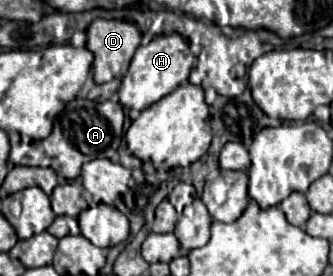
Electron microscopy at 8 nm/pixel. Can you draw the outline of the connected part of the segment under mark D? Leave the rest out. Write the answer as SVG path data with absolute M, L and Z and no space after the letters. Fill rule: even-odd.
M94 19L90 23L90 27L86 29L88 35L88 43L86 47L94 53L94 81L96 83L108 83L110 79L116 77L124 77L130 65L130 59L134 55L134 51L140 45L142 33L134 23L128 21L116 21L116 19Z

